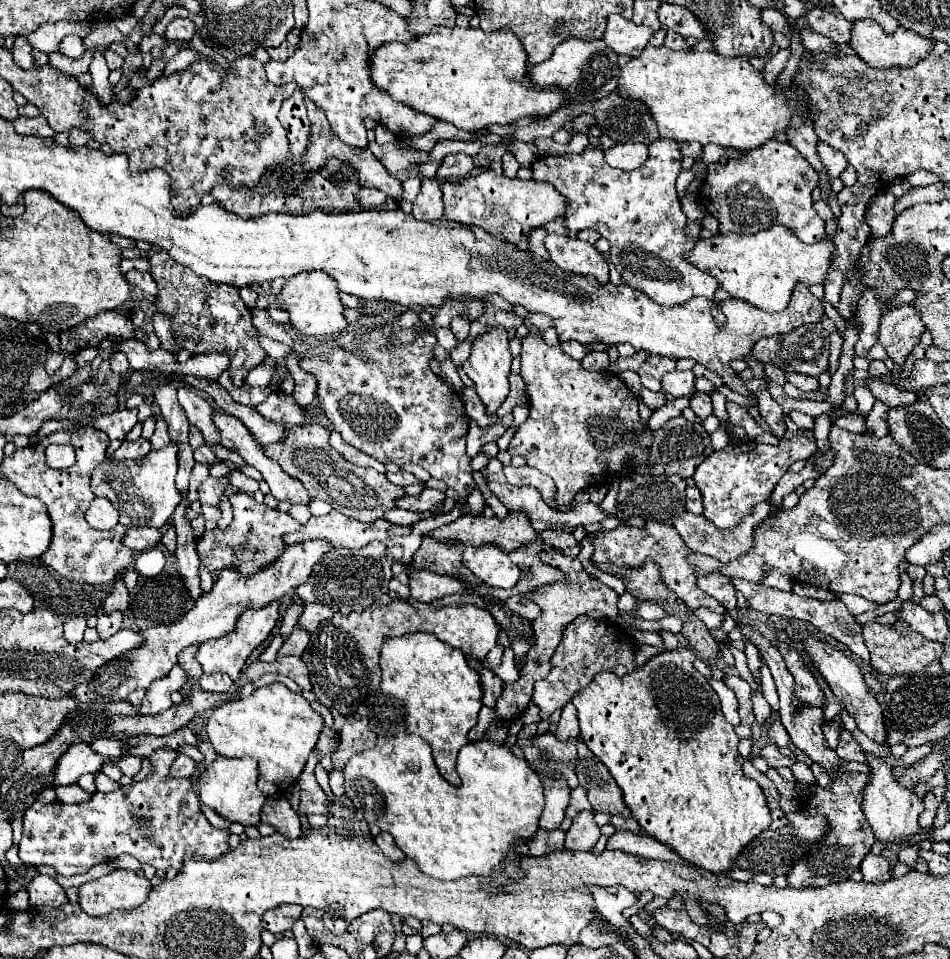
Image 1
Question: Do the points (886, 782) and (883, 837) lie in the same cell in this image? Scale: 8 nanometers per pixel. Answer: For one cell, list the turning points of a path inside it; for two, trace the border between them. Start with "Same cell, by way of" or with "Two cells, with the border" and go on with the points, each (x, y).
Same cell, by way of (878, 801)

